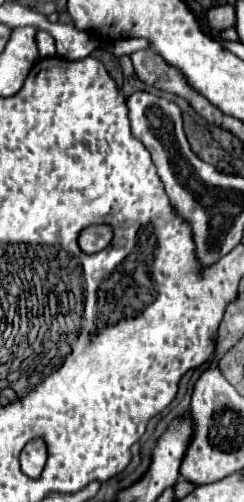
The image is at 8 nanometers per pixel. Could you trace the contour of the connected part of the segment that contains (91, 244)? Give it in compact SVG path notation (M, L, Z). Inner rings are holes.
M94 225L94 227L88 227L80 233L80 249L84 253L96 253L104 247L108 247L108 243L112 241L112 229L108 225Z

